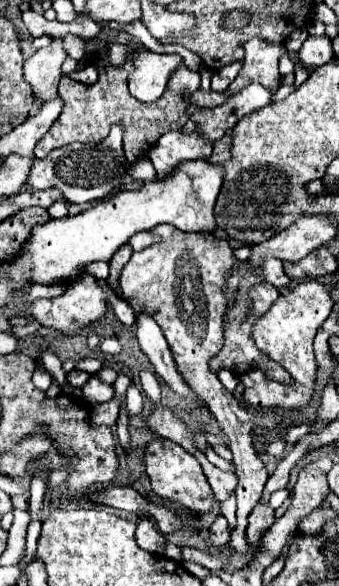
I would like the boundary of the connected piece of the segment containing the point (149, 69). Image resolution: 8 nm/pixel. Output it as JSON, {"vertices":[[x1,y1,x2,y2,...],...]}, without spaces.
{"vertices":[[111,44,109,60,113,66,123,68,127,60,133,60,133,72,129,74,129,92,141,102,155,102,161,98,169,78,183,62,179,54,157,54,143,44]]}

